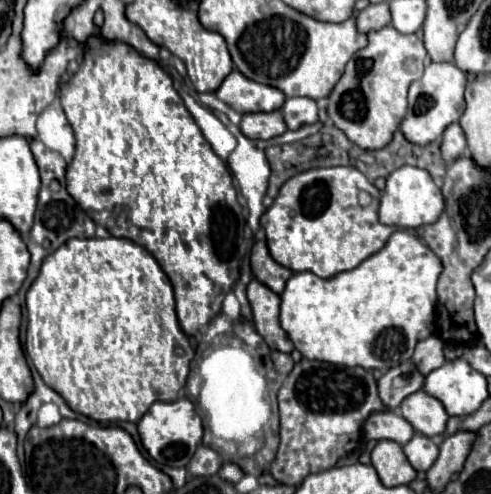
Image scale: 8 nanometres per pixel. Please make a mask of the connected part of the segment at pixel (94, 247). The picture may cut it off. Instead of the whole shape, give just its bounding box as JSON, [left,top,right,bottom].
[25,237,193,423]

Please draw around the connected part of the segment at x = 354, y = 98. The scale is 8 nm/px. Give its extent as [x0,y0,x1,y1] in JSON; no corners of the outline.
[327,25,427,149]

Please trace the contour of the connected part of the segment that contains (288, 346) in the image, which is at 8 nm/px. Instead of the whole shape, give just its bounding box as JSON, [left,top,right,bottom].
[247,279,293,353]

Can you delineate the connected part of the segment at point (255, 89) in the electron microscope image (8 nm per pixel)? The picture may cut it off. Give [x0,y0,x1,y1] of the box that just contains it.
[215,69,285,115]

